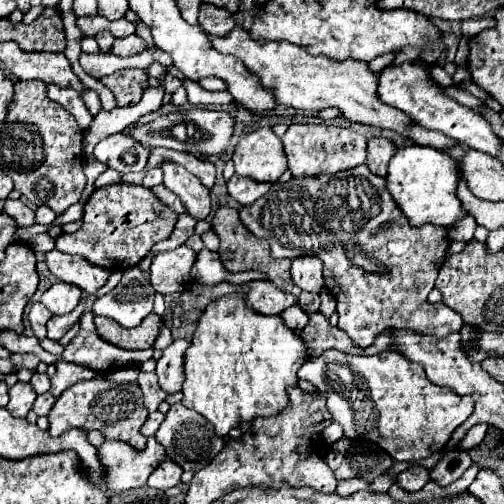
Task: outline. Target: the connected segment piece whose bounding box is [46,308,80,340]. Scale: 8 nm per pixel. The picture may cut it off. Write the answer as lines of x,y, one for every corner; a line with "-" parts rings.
76,308
74,312
70,314
64,314
64,316
52,316
46,324
48,328
48,338
50,340
60,340
80,318
80,308

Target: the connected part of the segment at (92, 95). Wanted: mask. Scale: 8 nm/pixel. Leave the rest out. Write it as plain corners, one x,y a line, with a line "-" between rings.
85,89
81,93
81,97
92,116
95,117
102,109
98,93
92,89

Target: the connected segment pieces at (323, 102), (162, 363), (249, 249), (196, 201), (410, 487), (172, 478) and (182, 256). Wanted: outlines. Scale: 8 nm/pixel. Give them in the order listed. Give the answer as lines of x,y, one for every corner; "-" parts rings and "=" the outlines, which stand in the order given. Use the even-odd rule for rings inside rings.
236,24
226,36
212,36
208,34
208,40
212,46
222,54
234,54
238,60
244,62
244,66
258,76
260,84
266,86
266,90
272,90
274,98
282,106
308,110
308,112
320,112
324,108
336,106
342,116
350,122
362,122
372,124
378,128
392,128
398,134
408,136
406,126
412,122
406,114
400,110
382,104
376,98
376,84
378,78
368,70
366,62
332,62
332,58
312,56
308,50
300,50
300,46
290,42
256,42
250,38
250,34
=
174,340
160,356
156,374
160,380
160,388
164,388
168,394
182,390
184,384
184,354
190,346
190,340
=
220,206
216,210
216,214
214,214
212,228
214,228
214,232
220,238
218,254
220,254
220,260
222,260
222,264
224,264
226,270
230,270
230,272
260,270
260,272
264,272
268,276
270,282
274,282
276,288
284,290
286,294
292,292
294,284
292,284
292,278
290,278
290,260
274,260
272,254
270,254
268,242
264,242
262,238
256,238
252,232
248,232
246,226
240,222
236,210
232,210
230,206
=
164,164
162,170
164,186
182,200
188,214
196,220
206,220
212,214
210,190
194,174
188,174
188,170
178,164
=
412,464
408,466
404,472
398,474
396,478
396,484
408,492
416,492
420,490
426,482
430,480
430,472
424,468
424,466
418,466
418,464
=
164,460
150,474
148,486
150,488
158,488
158,490
166,490
166,488
172,488
172,486
178,486
180,484
180,474
182,474
182,468
174,460
=
178,246
168,252
158,252
150,266
150,282
160,294
174,294
190,280
190,268
196,252
188,246

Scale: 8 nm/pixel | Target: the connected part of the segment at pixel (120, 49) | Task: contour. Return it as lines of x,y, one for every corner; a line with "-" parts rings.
130,34
126,38
116,38
112,44
112,54
116,56
134,56
144,50
146,50
146,42
136,34

